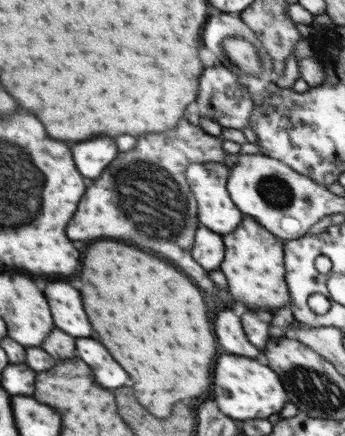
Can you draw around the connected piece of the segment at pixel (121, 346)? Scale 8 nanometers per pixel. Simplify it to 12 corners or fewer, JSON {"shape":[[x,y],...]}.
{"shape":[[119,242],[85,254],[93,328],[141,406],[213,390],[209,294]]}

